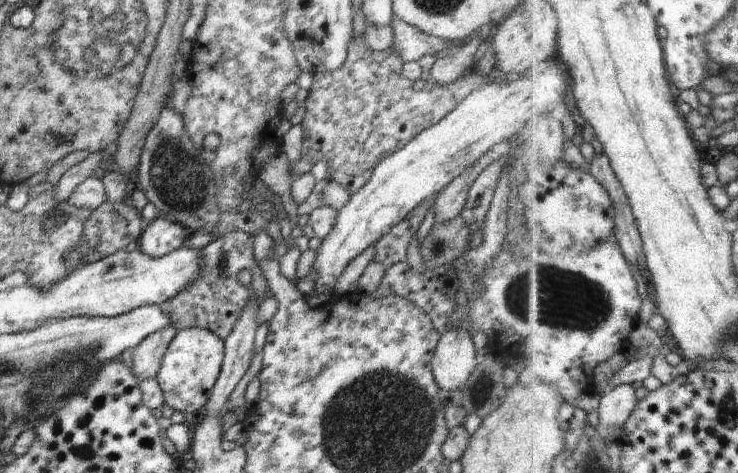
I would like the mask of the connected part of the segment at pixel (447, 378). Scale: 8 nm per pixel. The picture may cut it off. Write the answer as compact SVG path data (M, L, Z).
M462 328L449 329L437 343L431 361L432 376L440 389L462 390L479 361L471 334Z

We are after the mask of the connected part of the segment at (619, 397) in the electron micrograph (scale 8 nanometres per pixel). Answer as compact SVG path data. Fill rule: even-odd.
M620 384L602 396L598 409L601 418L598 432L605 440L614 440L620 444L626 422L640 403L637 387L637 384Z

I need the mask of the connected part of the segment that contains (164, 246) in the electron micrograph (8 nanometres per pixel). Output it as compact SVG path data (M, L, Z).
M160 215L156 220L145 223L138 240L138 247L151 258L161 258L178 250L189 237L189 232Z

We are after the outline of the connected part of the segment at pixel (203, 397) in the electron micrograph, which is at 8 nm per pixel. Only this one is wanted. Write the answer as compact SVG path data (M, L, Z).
M195 327L177 332L155 378L162 392L163 403L174 411L196 415L212 394L222 369L224 354L223 341L210 330Z

